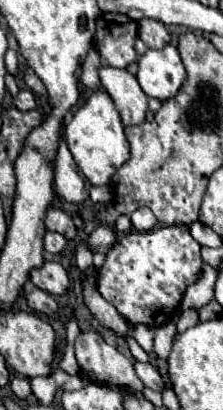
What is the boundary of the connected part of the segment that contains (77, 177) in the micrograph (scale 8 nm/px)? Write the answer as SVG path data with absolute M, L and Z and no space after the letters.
M64 136L60 138L58 156L56 156L56 168L54 168L54 190L60 198L66 202L84 202L90 194L90 182L82 176L78 170Z

